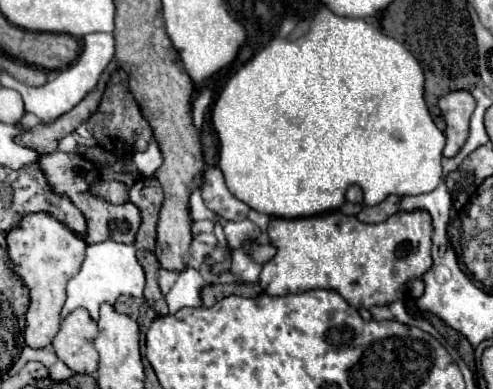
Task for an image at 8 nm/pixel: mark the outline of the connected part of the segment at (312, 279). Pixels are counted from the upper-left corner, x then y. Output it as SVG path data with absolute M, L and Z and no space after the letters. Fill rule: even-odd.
M340 211L300 219L272 217L268 223L268 237L276 247L276 255L264 265L260 287L268 295L330 289L340 293L348 305L356 309L388 305L406 289L392 281L398 259L418 249L418 231L424 231L422 225L426 221L430 221L430 213L424 211L396 213L378 225L360 223L356 217L348 217Z

